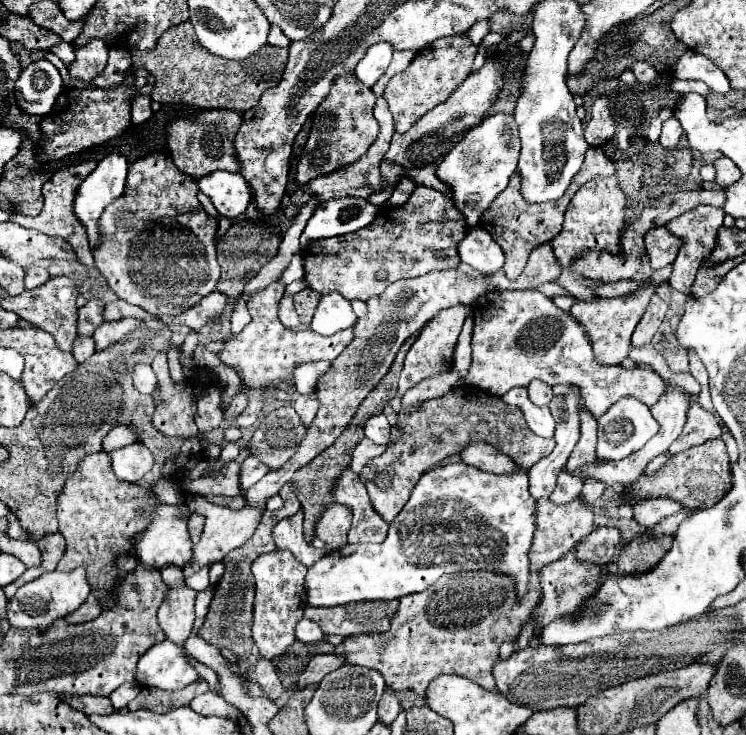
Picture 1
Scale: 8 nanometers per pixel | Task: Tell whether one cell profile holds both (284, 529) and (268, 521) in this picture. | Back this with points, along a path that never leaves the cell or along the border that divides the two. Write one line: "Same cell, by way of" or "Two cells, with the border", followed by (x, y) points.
Two cells, with the border (276, 549), (272, 537), (275, 524), (283, 518), (295, 515), (300, 510)

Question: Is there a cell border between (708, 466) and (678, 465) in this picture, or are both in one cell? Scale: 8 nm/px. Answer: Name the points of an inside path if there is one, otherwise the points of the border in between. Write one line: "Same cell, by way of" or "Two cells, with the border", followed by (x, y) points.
Same cell, by way of (686, 469)

